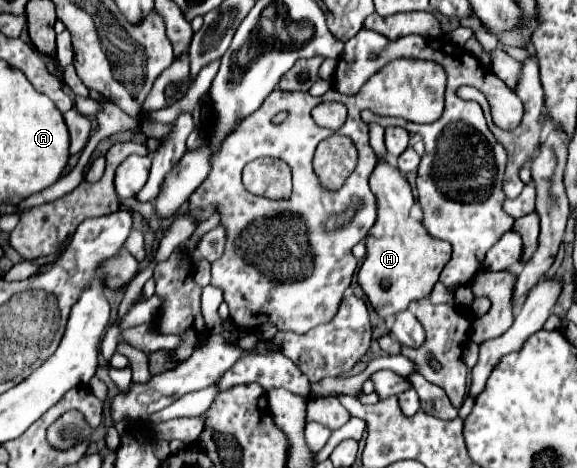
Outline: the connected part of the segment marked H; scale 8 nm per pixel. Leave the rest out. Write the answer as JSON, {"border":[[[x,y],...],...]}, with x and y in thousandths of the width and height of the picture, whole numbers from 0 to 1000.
{"border":[[[653,340],[653,353],[640,378],[640,395],[653,425],[653,472],[633,506],[636,545],[622,575],[619,600],[657,677],[667,682],[705,660],[712,639],[726,643],[747,626],[764,575],[782,549],[782,524],[775,515],[750,511],[733,481],[712,464],[712,395],[688,357]]]}

